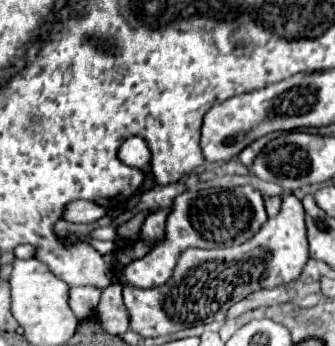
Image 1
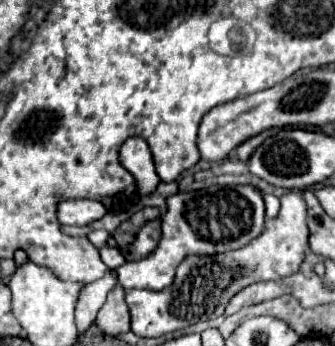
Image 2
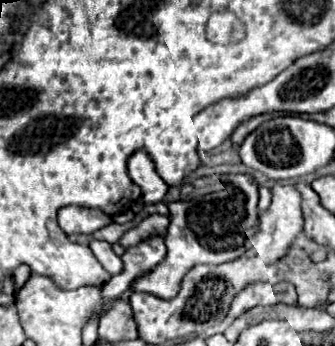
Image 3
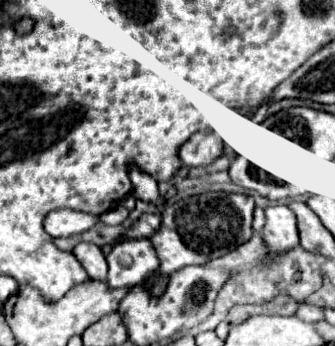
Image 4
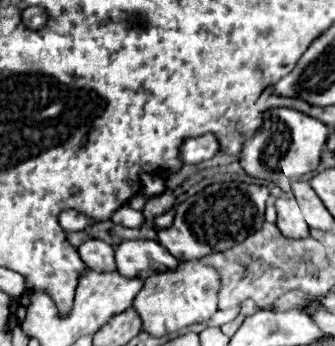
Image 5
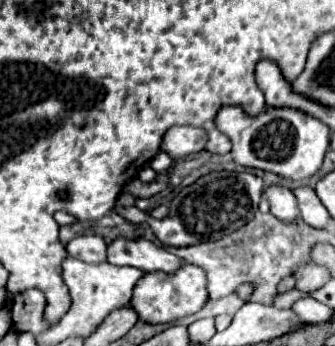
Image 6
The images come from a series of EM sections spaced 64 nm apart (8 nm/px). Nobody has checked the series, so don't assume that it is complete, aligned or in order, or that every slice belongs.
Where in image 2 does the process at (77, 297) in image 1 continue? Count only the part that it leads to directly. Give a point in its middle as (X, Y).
(96, 293)

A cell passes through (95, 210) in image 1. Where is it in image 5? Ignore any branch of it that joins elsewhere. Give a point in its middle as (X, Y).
(71, 222)

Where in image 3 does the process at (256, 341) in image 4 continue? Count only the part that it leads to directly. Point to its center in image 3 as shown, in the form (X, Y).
(273, 340)

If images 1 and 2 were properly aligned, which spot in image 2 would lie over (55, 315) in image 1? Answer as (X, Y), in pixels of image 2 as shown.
(55, 315)

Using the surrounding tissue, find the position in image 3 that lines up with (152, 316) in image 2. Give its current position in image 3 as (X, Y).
(157, 324)

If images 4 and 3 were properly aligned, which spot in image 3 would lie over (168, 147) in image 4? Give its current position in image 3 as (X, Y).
(178, 147)

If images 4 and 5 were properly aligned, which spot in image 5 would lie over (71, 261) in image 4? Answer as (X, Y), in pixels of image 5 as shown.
(83, 256)

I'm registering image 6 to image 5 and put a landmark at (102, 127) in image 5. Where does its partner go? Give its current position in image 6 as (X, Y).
(97, 120)

